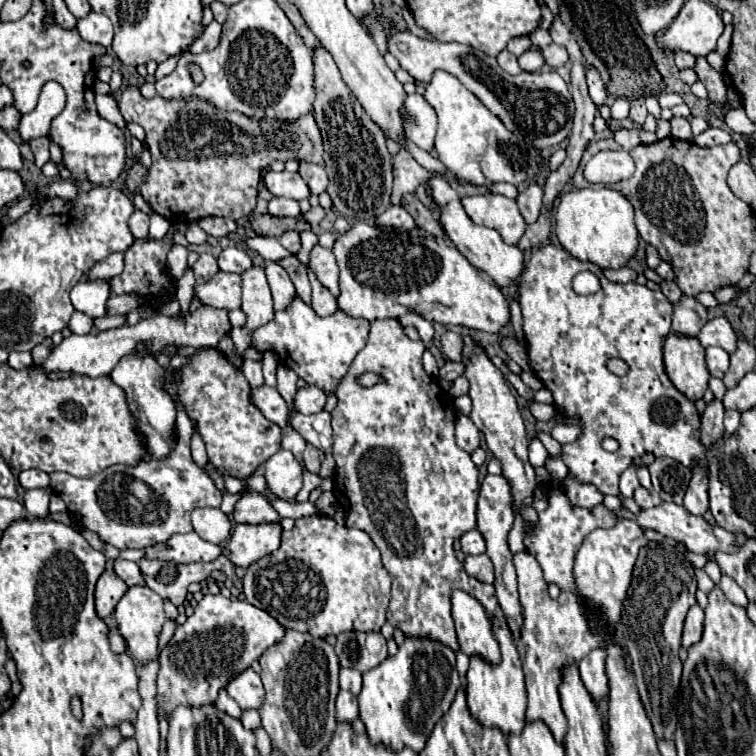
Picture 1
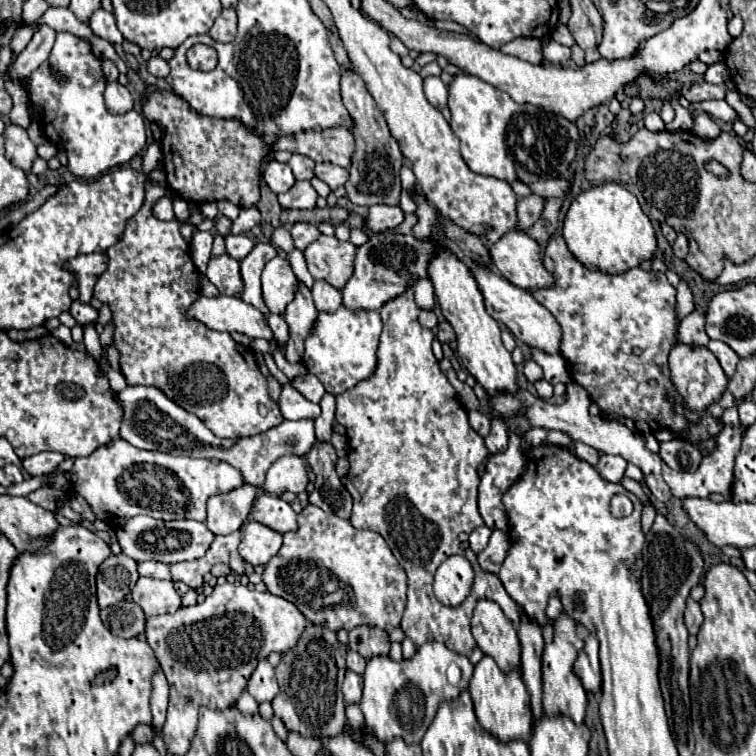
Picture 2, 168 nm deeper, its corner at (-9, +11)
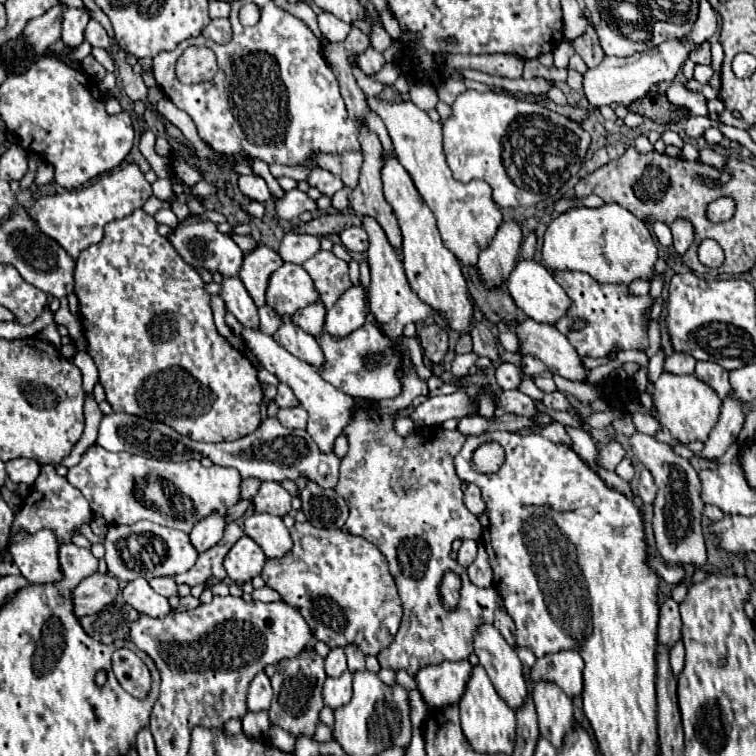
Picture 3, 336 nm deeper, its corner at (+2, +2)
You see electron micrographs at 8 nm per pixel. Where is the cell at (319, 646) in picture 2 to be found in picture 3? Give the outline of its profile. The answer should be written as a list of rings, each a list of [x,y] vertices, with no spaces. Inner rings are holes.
[[[305,648],[291,660],[281,660],[275,666],[275,676],[271,678],[273,684],[273,702],[269,708],[269,720],[273,726],[281,726],[291,736],[307,736],[313,738],[319,714],[323,710],[323,684],[325,684],[325,660],[313,650]]]

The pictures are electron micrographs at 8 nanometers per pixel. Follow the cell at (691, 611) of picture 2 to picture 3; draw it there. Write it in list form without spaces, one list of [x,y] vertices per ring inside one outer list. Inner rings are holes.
[[[667,598],[661,606],[659,614],[659,634],[657,640],[669,648],[673,648],[681,640],[681,616],[679,604],[673,598]]]

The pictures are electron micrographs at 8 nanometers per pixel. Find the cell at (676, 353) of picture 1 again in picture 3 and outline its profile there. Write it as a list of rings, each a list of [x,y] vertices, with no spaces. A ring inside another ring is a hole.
[[[663,372],[659,376],[659,380],[655,382],[653,404],[659,410],[661,424],[667,426],[671,430],[671,434],[675,438],[679,438],[681,442],[691,442],[691,440],[705,442],[709,432],[713,430],[713,426],[719,418],[719,410],[721,410],[721,398],[717,396],[717,392],[709,384],[699,380],[695,374],[679,376],[679,374]]]

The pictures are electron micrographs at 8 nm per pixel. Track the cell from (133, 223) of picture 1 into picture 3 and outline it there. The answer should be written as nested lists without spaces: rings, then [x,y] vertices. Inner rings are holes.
[[[159,210],[159,212],[155,214],[155,222],[157,222],[157,224],[167,224],[167,226],[171,226],[171,228],[175,228],[175,226],[179,224],[179,220],[175,218],[175,214],[173,214],[171,210]]]

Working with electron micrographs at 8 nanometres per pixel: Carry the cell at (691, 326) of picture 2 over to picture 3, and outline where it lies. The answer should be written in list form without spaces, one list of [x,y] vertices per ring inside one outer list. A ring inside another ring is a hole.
[[[673,352],[665,360],[665,370],[673,372],[673,374],[693,374],[695,358],[691,354],[685,354],[685,352]]]

